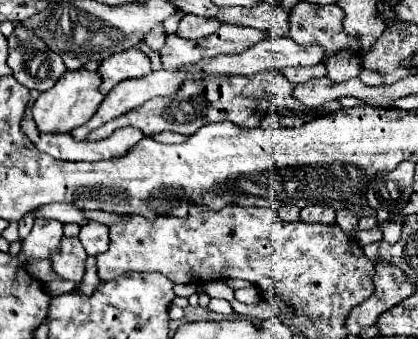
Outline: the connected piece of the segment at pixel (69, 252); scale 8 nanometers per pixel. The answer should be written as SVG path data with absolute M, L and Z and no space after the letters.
M64 236L62 238L62 250L60 254L54 254L54 258L50 260L54 264L54 270L64 278L64 280L72 280L72 282L80 282L86 270L86 260L88 254L82 248L78 236Z

